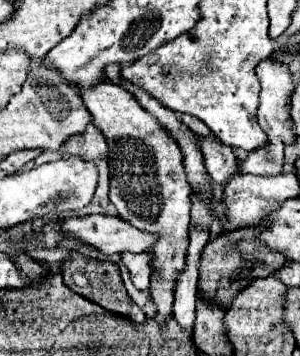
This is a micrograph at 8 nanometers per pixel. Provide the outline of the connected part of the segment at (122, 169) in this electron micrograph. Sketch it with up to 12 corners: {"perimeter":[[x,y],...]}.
{"perimeter":[[118,84],[80,96],[108,140],[110,202],[154,232],[158,320],[184,266],[178,142]]}

